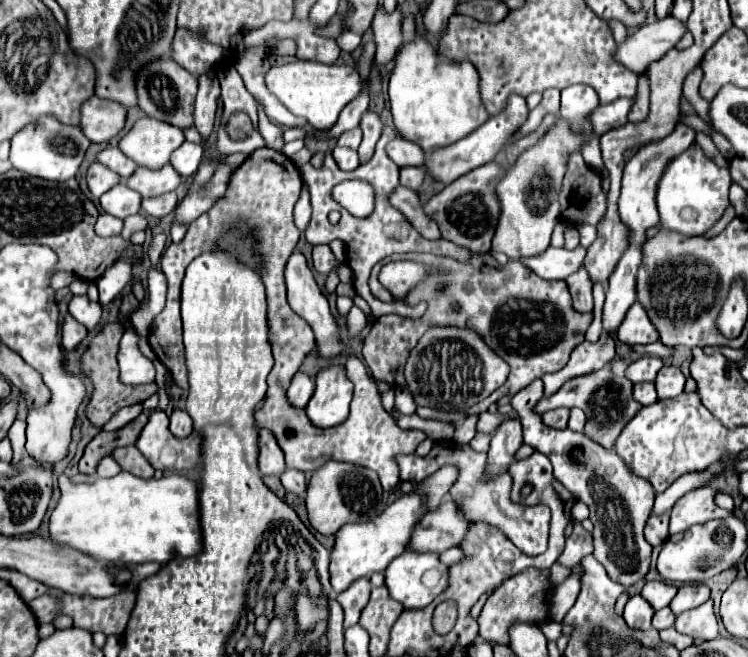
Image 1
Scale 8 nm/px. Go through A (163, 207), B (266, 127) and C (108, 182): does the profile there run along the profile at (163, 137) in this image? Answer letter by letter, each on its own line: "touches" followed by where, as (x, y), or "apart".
A: apart
B: apart
C: apart

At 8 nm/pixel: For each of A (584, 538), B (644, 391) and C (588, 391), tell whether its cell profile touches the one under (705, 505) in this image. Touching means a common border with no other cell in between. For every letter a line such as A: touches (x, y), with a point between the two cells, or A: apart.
A: apart
B: apart
C: apart

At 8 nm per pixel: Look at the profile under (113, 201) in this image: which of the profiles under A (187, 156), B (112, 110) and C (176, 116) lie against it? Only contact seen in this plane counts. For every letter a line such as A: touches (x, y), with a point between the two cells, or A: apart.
A: apart
B: apart
C: apart

